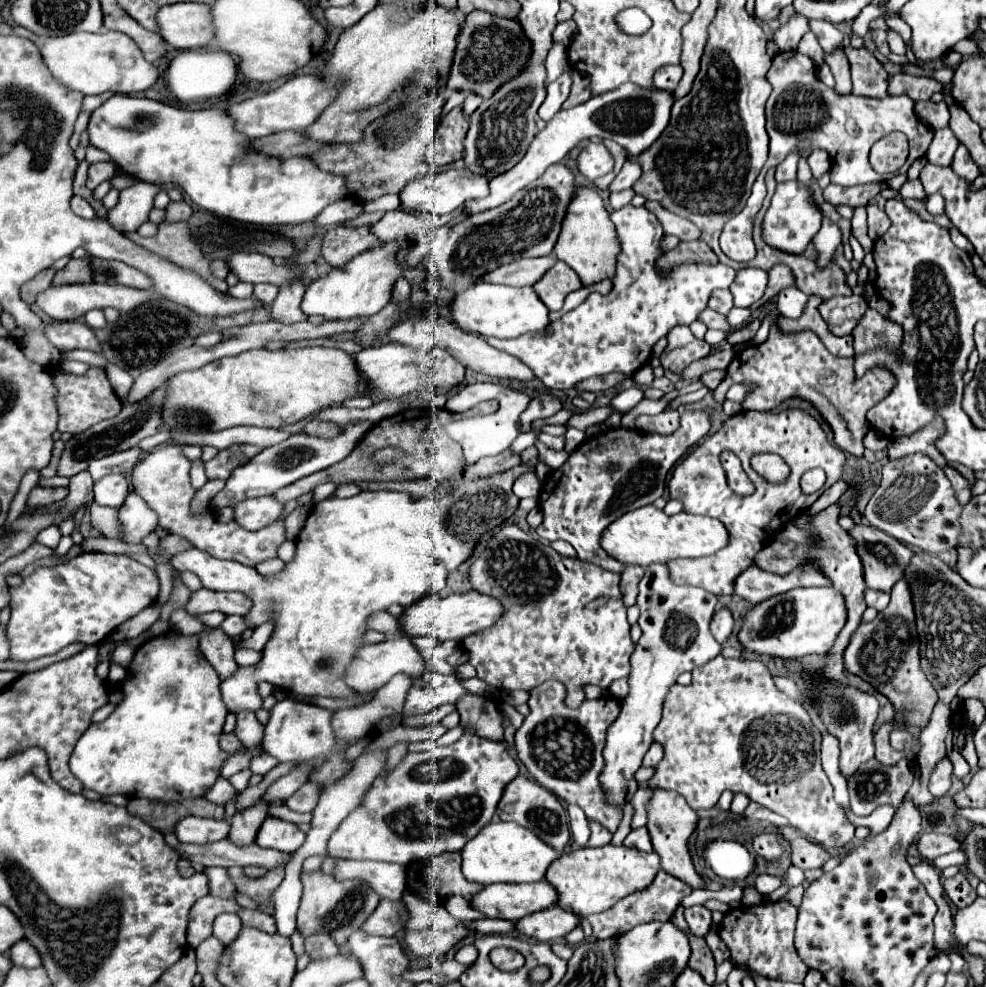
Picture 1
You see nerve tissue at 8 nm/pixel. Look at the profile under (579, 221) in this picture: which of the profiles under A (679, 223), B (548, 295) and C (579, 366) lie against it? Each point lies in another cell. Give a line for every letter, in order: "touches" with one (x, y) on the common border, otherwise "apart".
A: apart
B: touches (572, 270)
C: touches (619, 244)

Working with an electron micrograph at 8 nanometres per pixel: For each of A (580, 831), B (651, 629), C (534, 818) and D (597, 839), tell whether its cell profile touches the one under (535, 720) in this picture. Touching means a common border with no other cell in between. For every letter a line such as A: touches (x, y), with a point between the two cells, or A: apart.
A: touches (579, 807)
B: touches (603, 760)
C: touches (546, 788)
D: touches (601, 824)

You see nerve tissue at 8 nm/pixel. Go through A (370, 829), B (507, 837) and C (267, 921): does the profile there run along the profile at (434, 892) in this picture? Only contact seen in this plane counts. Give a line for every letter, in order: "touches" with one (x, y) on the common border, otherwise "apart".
A: touches (441, 853)
B: touches (465, 876)
C: apart

